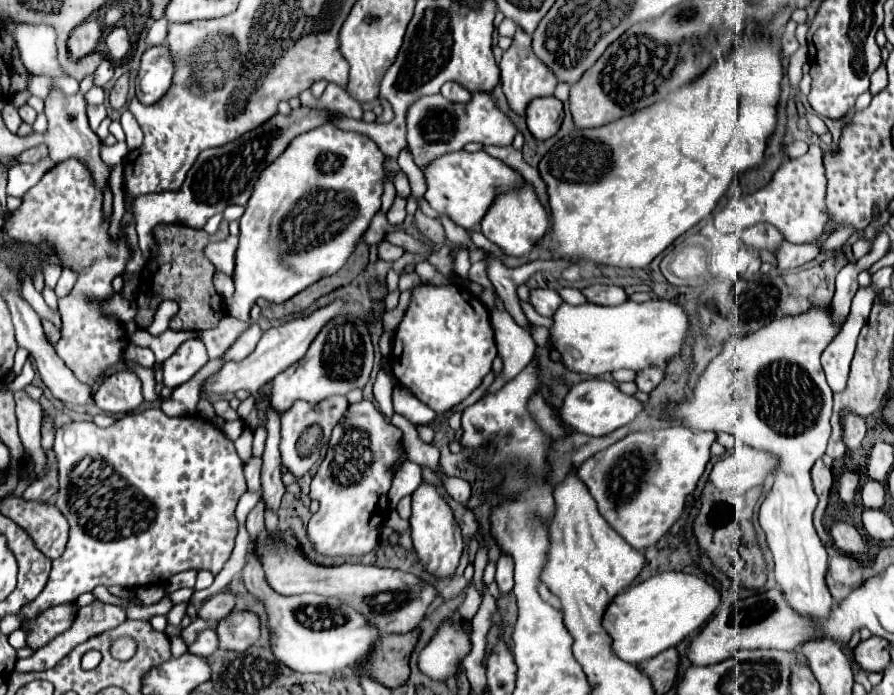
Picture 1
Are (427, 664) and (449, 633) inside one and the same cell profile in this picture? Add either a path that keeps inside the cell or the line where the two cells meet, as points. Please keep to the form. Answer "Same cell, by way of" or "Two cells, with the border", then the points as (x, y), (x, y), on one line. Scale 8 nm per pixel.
Same cell, by way of (439, 649)

